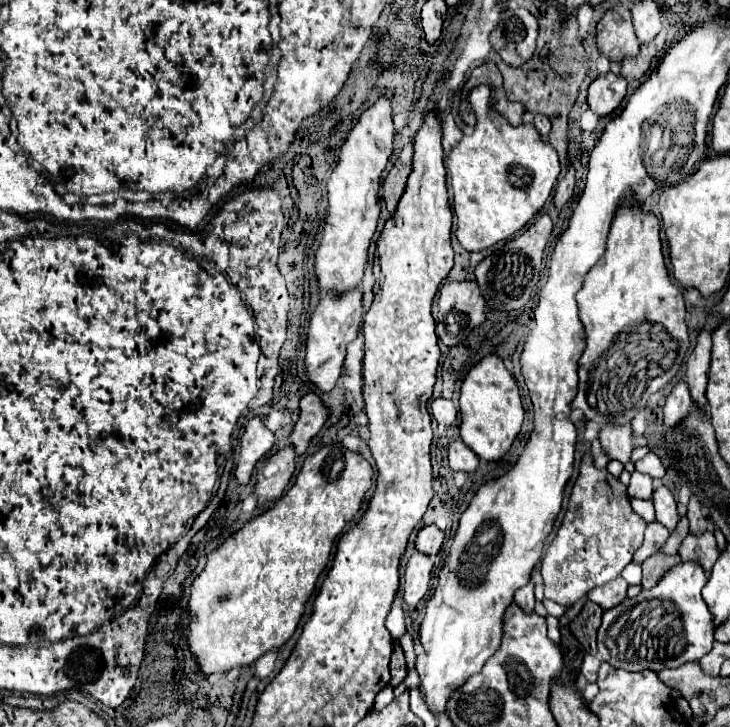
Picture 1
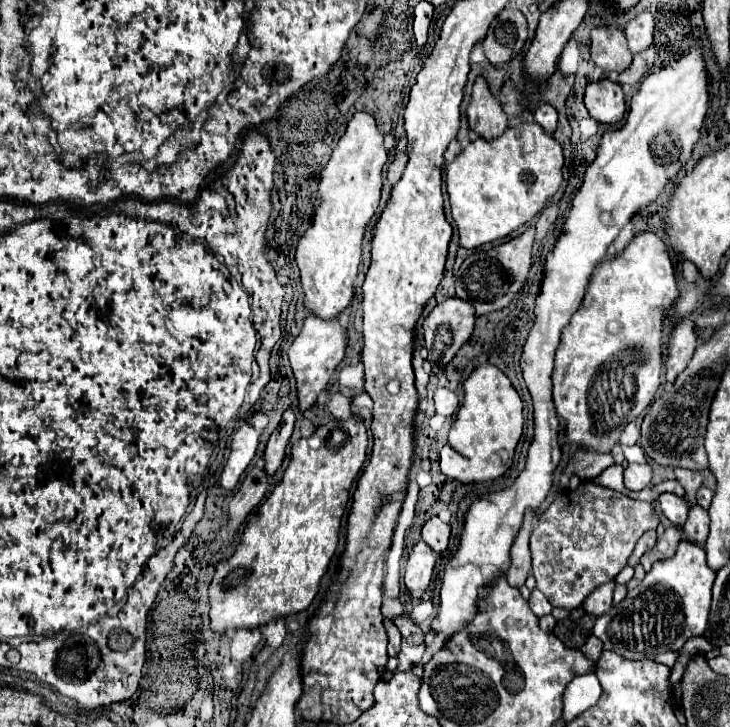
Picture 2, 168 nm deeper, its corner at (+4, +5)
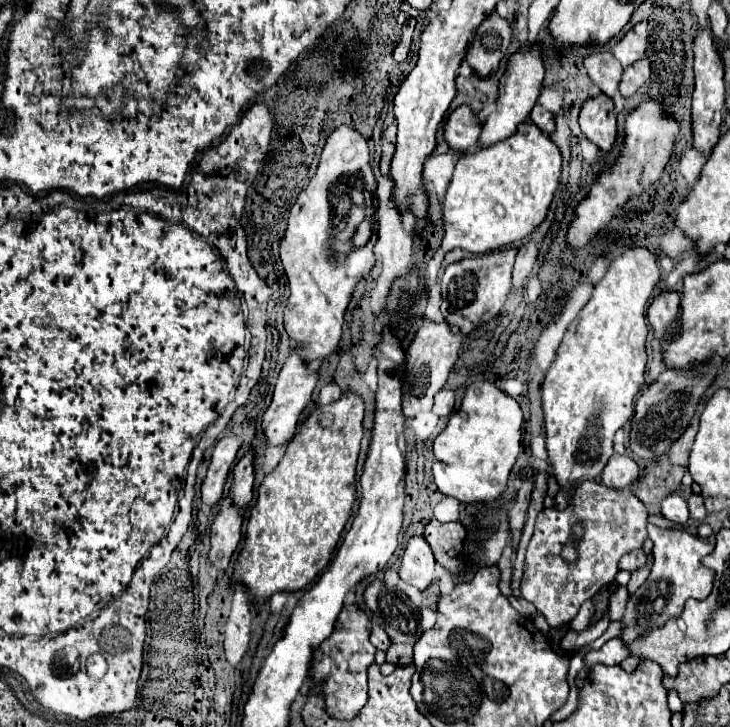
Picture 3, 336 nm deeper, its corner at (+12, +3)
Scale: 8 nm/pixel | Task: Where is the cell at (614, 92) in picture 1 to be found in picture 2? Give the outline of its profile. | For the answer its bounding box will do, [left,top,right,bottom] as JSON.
[584,79,626,125]

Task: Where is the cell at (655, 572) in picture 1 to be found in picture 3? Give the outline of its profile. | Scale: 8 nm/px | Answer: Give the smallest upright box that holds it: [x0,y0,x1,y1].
[608,587,628,621]

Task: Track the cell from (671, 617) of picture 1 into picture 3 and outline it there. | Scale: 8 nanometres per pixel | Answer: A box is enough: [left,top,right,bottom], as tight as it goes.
[622,525,714,643]

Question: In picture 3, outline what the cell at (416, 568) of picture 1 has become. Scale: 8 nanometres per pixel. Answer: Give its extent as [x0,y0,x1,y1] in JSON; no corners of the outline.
[400,537,436,589]

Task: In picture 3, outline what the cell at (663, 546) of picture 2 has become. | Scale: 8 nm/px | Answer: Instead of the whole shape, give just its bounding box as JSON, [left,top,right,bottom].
[628,555,652,593]

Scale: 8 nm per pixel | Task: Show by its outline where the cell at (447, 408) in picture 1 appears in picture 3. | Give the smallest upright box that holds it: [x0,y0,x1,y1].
[432,389,454,417]

